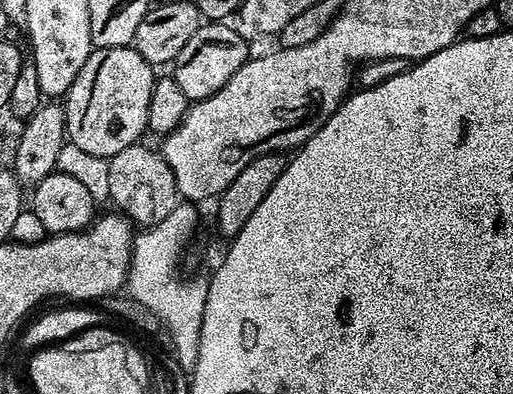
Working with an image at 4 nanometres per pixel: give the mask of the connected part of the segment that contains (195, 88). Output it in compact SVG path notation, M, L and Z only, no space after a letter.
M206 22L191 40L184 45L184 50L172 62L172 75L176 86L184 90L184 94L192 102L197 102L216 94L244 66L251 55L251 45L241 37L234 26L226 22Z

